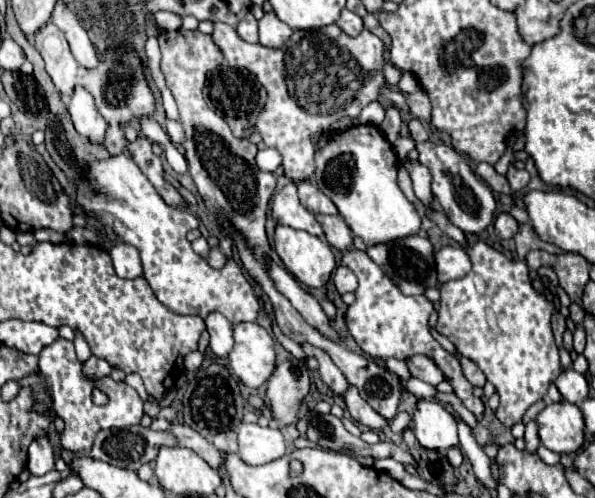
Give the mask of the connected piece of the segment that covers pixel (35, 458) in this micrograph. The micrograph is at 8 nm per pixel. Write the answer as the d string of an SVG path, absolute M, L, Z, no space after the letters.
M36 438L28 448L28 470L32 476L44 476L54 468L54 450L48 438Z

